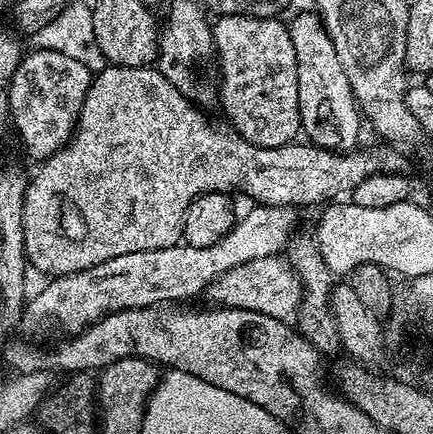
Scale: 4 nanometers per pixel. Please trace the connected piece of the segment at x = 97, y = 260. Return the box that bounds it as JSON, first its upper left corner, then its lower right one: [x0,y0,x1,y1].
[22,64,406,278]

